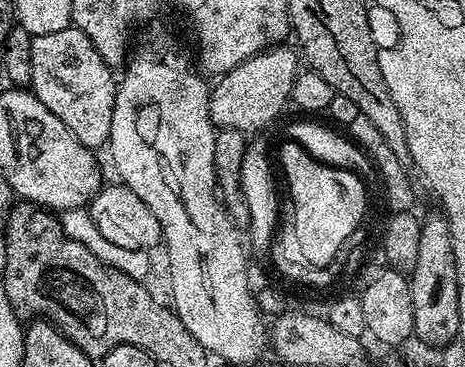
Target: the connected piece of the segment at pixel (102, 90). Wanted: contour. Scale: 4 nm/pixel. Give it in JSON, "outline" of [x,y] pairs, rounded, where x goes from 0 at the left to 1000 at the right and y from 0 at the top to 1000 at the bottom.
{"outline":[[[166,76],[123,84],[116,95],[80,95],[67,106],[67,196],[65,251],[73,253],[185,406],[213,411],[239,381],[243,346],[243,292],[252,210],[241,180],[217,161],[209,128]]]}

